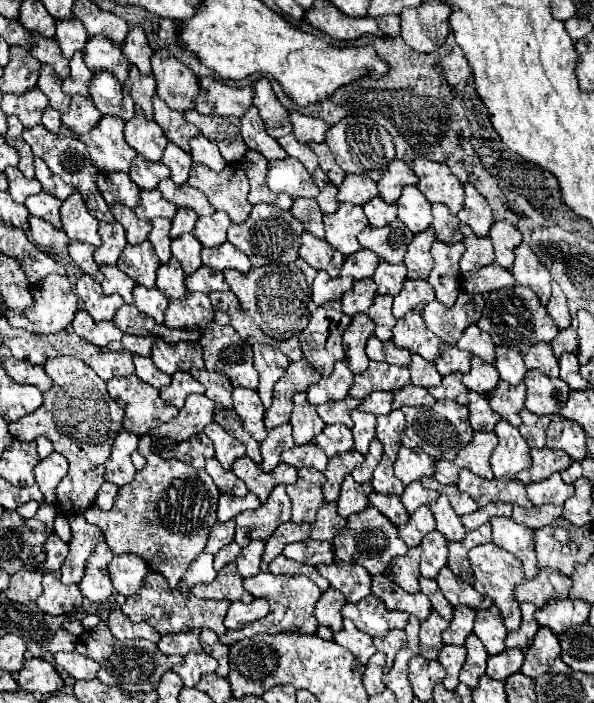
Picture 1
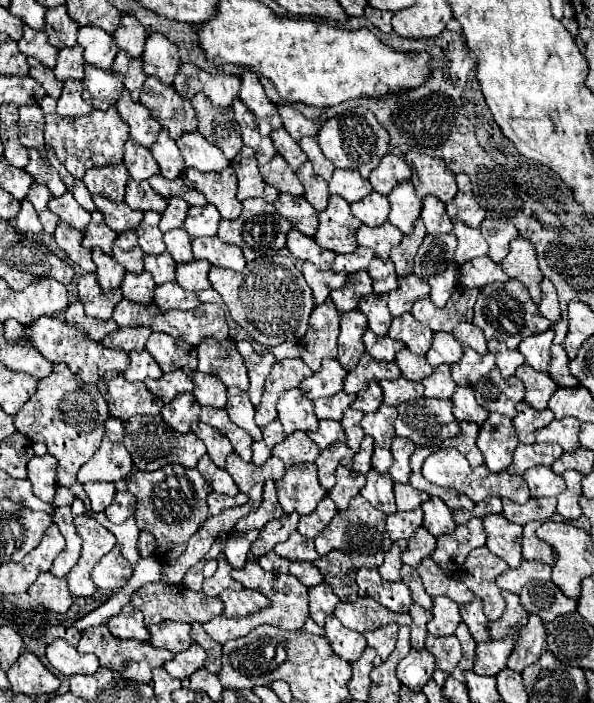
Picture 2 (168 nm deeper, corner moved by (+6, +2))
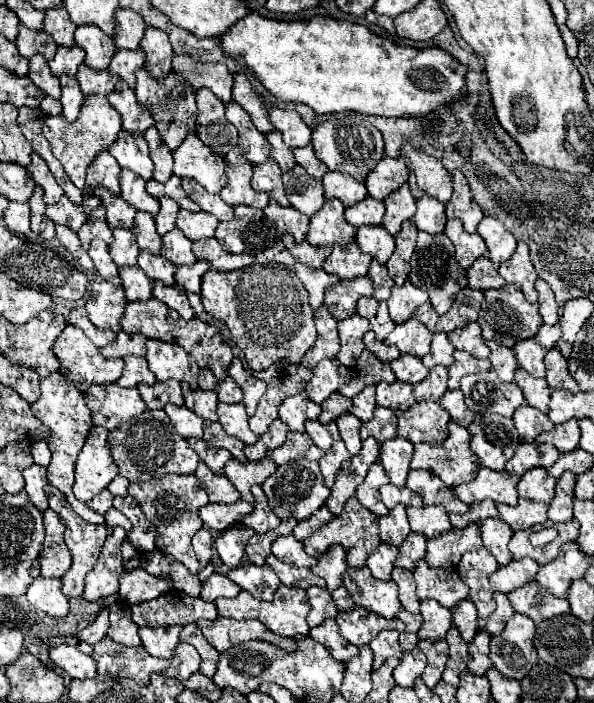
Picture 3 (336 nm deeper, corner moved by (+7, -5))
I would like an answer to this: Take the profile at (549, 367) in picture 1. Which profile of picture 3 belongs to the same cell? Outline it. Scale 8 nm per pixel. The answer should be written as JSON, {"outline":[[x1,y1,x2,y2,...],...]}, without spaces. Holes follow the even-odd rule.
{"outline":[[542,325,536,333,536,337,528,337,526,341,520,341,514,345,516,359,520,367,524,367,532,377,544,377,544,355,556,345,562,331,560,325]]}

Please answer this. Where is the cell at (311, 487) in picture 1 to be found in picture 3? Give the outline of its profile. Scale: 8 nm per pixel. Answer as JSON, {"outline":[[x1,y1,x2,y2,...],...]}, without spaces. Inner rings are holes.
{"outline":[[306,457,296,459,296,461,286,461,284,465,278,465,276,473,272,473,272,477,268,477,262,483,262,491,268,499,270,509,282,519,308,519,316,509,320,509,326,503,326,497,330,495,330,489,324,485,318,461,310,461]]}

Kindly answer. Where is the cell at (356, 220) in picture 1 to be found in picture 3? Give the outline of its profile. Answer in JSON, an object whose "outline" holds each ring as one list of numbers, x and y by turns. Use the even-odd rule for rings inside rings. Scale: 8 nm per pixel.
{"outline":[[328,199,324,207,310,217,308,243,312,245,346,245,354,241,356,227,344,219,344,205,338,199]]}

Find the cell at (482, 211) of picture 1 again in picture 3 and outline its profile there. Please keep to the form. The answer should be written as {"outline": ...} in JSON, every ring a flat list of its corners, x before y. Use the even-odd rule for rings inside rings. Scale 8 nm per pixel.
{"outline":[[456,171,452,173,452,179,454,179,454,193,452,199,446,203,446,217,460,219,468,233,476,233,476,227,484,217,484,213,480,205,474,201,466,177,460,171]]}

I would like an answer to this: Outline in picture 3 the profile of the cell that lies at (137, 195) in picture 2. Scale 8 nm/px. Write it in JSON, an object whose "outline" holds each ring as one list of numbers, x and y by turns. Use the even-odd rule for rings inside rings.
{"outline":[[122,171,120,173,120,187,122,187,122,197,124,201,128,201,136,211,146,211,156,215,160,211,158,199,154,199,148,191,146,191,146,181,142,177,138,177,132,171]]}

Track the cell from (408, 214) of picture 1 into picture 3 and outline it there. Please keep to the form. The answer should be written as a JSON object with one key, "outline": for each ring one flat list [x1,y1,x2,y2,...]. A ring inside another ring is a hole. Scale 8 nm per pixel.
{"outline":[[404,183,400,189,396,189,392,195,388,195,384,199,384,203,386,203,386,215,384,215,382,225,386,227,386,231,390,235,396,235,400,231,400,225,406,219,414,217,414,213,416,213,416,199,412,197,408,183]]}

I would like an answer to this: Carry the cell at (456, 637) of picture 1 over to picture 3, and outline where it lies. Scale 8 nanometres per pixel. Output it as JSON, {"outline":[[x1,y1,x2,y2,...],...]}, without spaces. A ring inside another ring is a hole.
{"outline":[[420,601,422,627,418,631,420,639,444,639,446,631,452,627,452,613,444,609,438,601]]}

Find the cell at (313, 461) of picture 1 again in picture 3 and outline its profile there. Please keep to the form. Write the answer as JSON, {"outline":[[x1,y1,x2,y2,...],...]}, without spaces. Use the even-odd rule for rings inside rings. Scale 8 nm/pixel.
{"outline":[[288,433,288,439,284,441,284,445,280,445,278,449,270,449,266,453,276,465,282,465,290,459,298,459,298,457,308,457,318,461,324,451,320,447,314,445,314,441,308,437,308,433]]}

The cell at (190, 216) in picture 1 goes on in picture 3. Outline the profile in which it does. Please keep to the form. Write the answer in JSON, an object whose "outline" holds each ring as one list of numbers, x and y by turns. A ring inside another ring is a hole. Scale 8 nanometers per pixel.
{"outline":[[160,197,158,201,160,201,160,211,158,211,158,215,154,217,154,221,156,221,158,235,164,235,164,233,168,233,170,229,176,227,174,221,176,221,176,213,178,213,180,207,178,207,176,201,172,201,170,197]]}

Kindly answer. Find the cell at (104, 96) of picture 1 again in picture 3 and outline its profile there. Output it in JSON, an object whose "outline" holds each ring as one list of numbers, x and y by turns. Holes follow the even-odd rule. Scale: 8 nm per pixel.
{"outline":[[86,63,80,65,76,77,80,81,80,89,82,89,84,95,94,95,94,93,96,95,108,95,114,89,116,81,118,81,116,75,112,75,108,71,96,73,94,69,88,69]]}

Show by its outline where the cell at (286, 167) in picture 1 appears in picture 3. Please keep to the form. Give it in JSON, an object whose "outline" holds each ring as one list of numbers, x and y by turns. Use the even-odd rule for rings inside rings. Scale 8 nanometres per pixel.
{"outline":[[272,157,268,161,264,161,262,165,256,165,254,167,252,189,268,193,272,199,276,199,284,207,290,205,288,203,288,197,284,193,284,187,282,187,282,171,276,165,276,161,272,161]]}

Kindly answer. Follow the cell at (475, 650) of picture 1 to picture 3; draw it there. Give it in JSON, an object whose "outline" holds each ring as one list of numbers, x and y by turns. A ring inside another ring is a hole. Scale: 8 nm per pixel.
{"outline":[[452,627,446,635,446,641,450,645,450,653,448,653,448,661,446,661,446,669,442,673,442,679,454,687,458,687,458,675,466,669,466,661,468,661,468,645,466,641,460,637,460,631,456,627]]}

